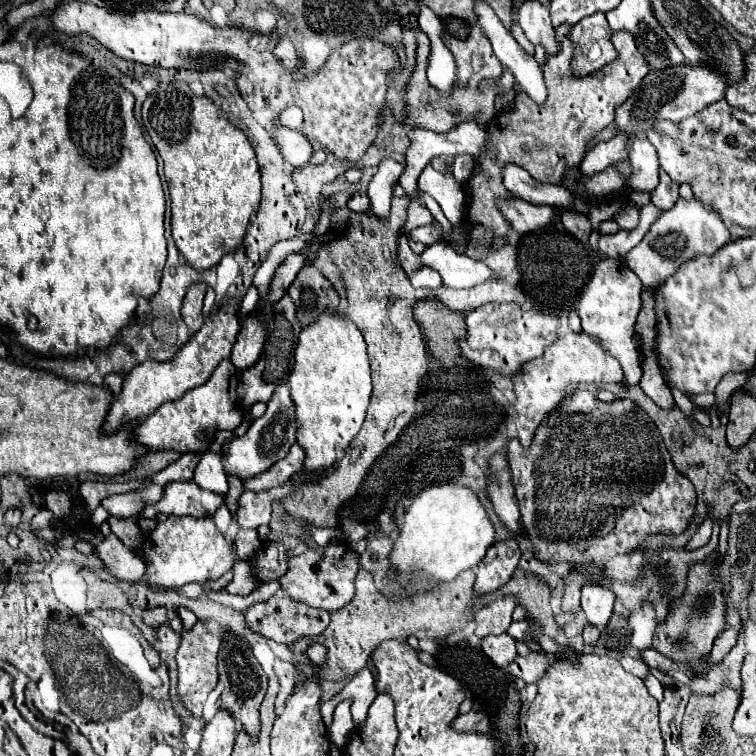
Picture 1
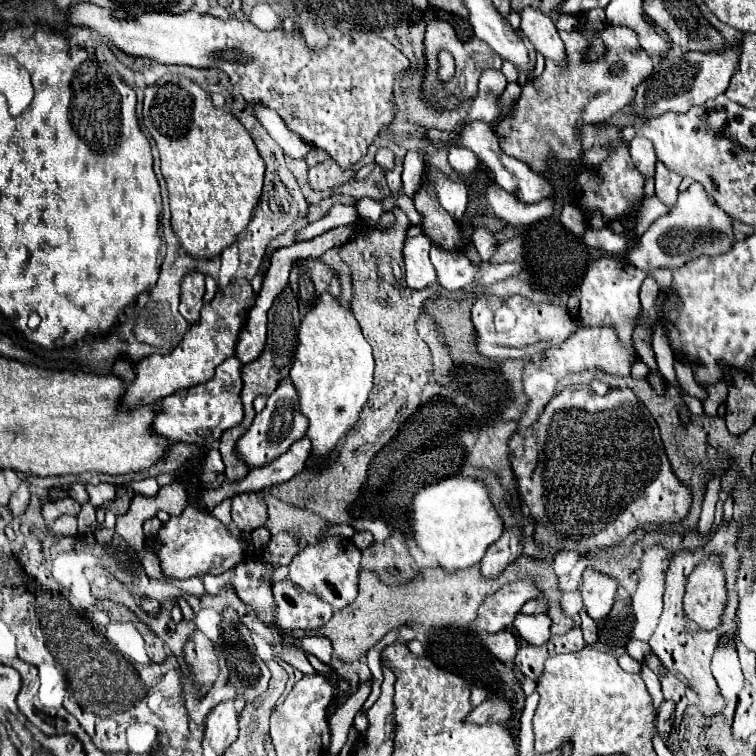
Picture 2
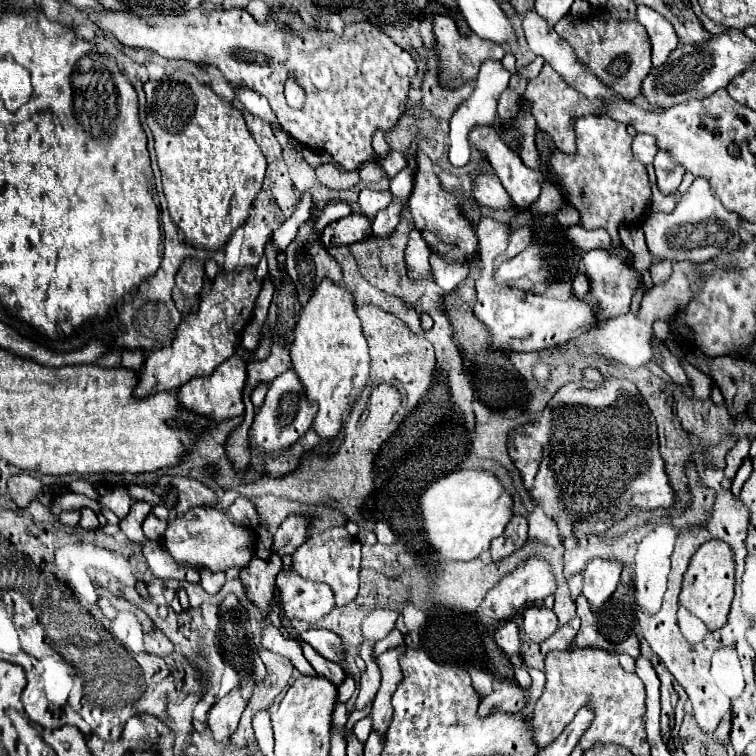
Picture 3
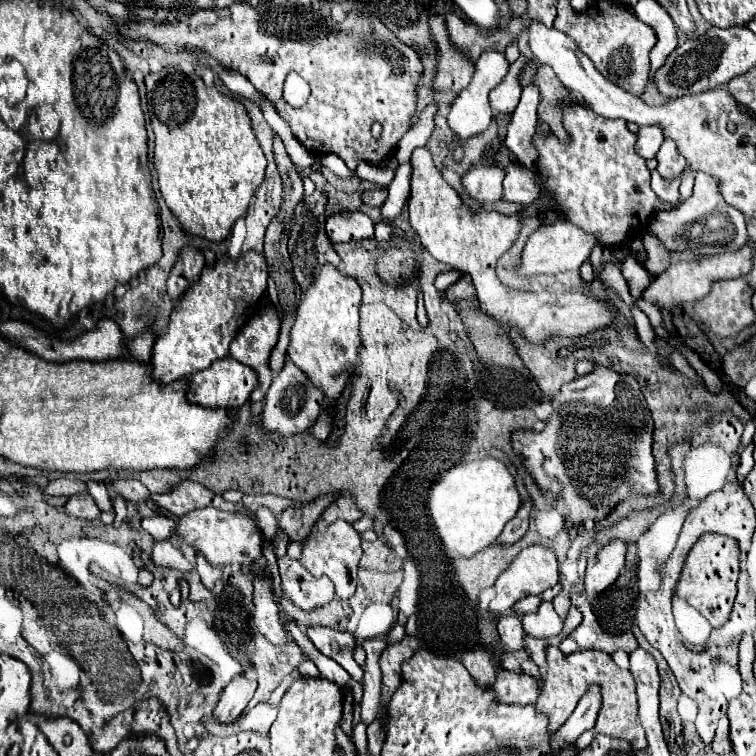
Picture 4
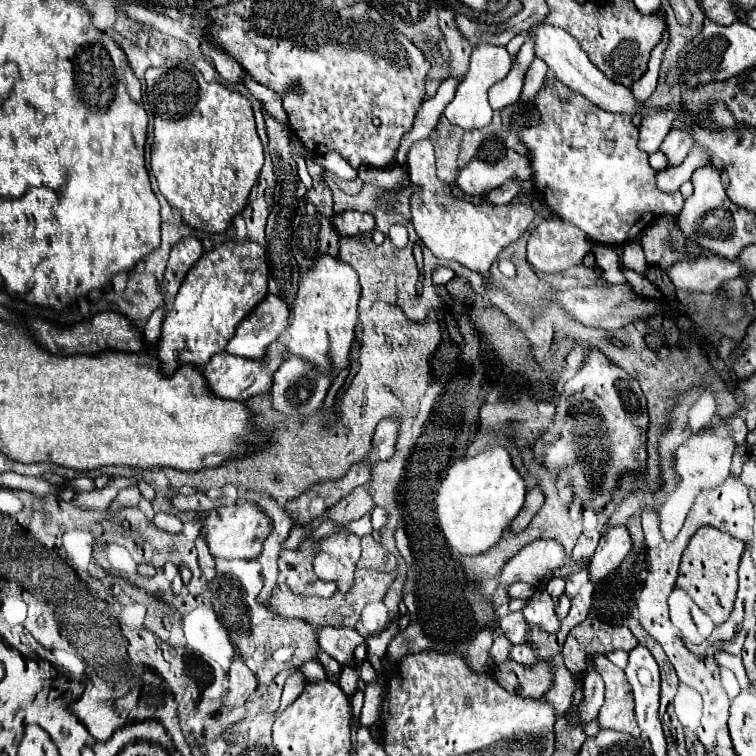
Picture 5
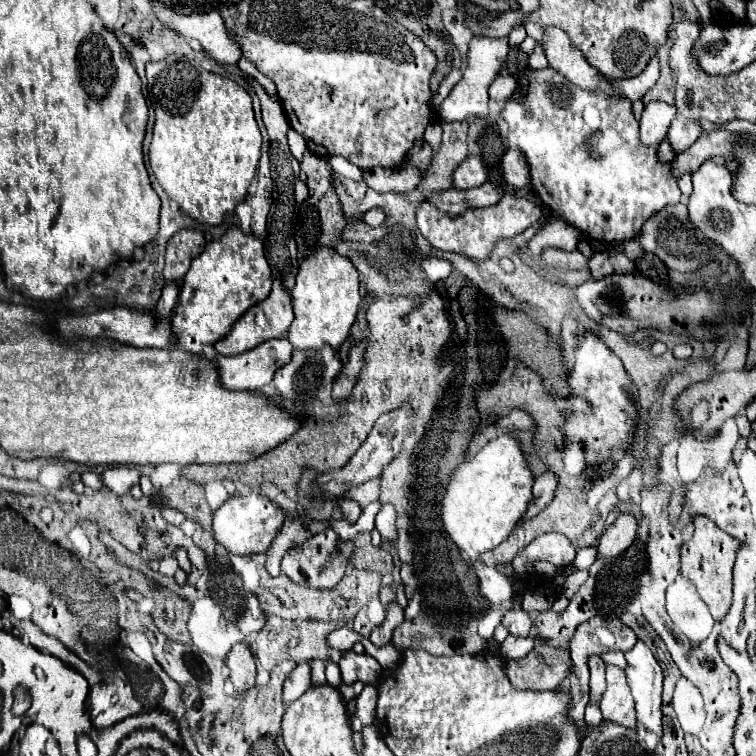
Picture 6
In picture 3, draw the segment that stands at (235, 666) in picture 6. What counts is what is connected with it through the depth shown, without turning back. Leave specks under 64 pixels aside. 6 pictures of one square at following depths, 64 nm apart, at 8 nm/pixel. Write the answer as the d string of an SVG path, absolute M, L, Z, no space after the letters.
M236 688L236 690L230 690L224 698L220 698L212 706L210 716L208 716L208 728L216 742L228 740L236 732L238 720L246 704L248 704L248 698L244 698L242 688Z

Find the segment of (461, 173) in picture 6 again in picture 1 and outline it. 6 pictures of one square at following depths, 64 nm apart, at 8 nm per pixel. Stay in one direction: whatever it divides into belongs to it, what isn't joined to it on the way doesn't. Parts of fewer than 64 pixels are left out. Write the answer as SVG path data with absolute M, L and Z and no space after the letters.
M498 198L496 200L496 206L502 212L502 216L508 220L508 224L518 234L540 230L554 216L552 206L548 204L528 204L524 200L520 200L520 198Z

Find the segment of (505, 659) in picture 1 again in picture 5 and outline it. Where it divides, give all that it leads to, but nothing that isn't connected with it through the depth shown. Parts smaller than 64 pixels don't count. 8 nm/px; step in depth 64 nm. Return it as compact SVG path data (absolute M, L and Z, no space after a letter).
M510 612L500 620L500 630L508 636L512 644L522 644L528 638L528 624L522 612Z

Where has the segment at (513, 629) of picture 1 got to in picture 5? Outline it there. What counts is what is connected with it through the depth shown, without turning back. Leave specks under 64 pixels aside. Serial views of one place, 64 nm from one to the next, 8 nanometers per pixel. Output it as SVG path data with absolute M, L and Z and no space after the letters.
M534 592L522 614L530 626L542 626L548 632L556 632L556 628L560 628L560 620L554 614L554 600L548 592Z

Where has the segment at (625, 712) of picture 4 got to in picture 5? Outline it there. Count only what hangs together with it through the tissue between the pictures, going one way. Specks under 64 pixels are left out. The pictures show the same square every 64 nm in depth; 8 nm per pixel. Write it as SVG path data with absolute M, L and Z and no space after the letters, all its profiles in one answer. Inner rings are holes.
M554 656L552 662L556 664L556 684L552 684L552 688L544 696L554 704L556 716L560 718L568 710L568 704L572 702L574 680L572 680L572 674L568 672L568 668L562 664L560 656ZM592 656L592 660L596 660L596 666L600 668L600 674L606 682L606 700L598 716L600 728L612 728L640 738L640 728L634 718L632 688L624 672L614 666L606 656Z

